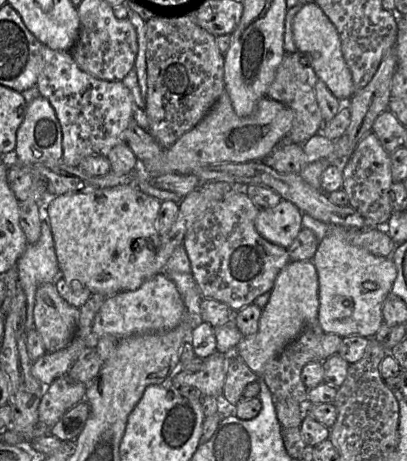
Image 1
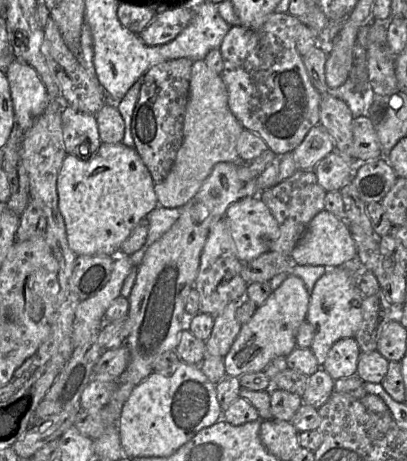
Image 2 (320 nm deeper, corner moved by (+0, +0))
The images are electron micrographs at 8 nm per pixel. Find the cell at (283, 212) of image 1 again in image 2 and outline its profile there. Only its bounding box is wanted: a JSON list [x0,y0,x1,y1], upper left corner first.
[225,195,279,261]

